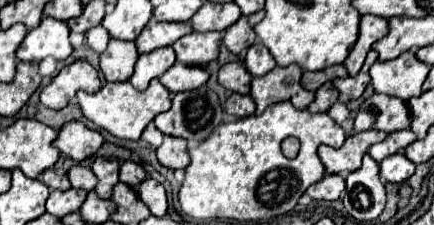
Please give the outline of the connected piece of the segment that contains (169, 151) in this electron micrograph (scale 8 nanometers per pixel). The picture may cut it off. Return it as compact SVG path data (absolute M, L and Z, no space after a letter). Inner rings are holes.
M164 137L162 145L158 147L158 161L168 169L186 169L190 165L188 157L188 143L178 137Z

